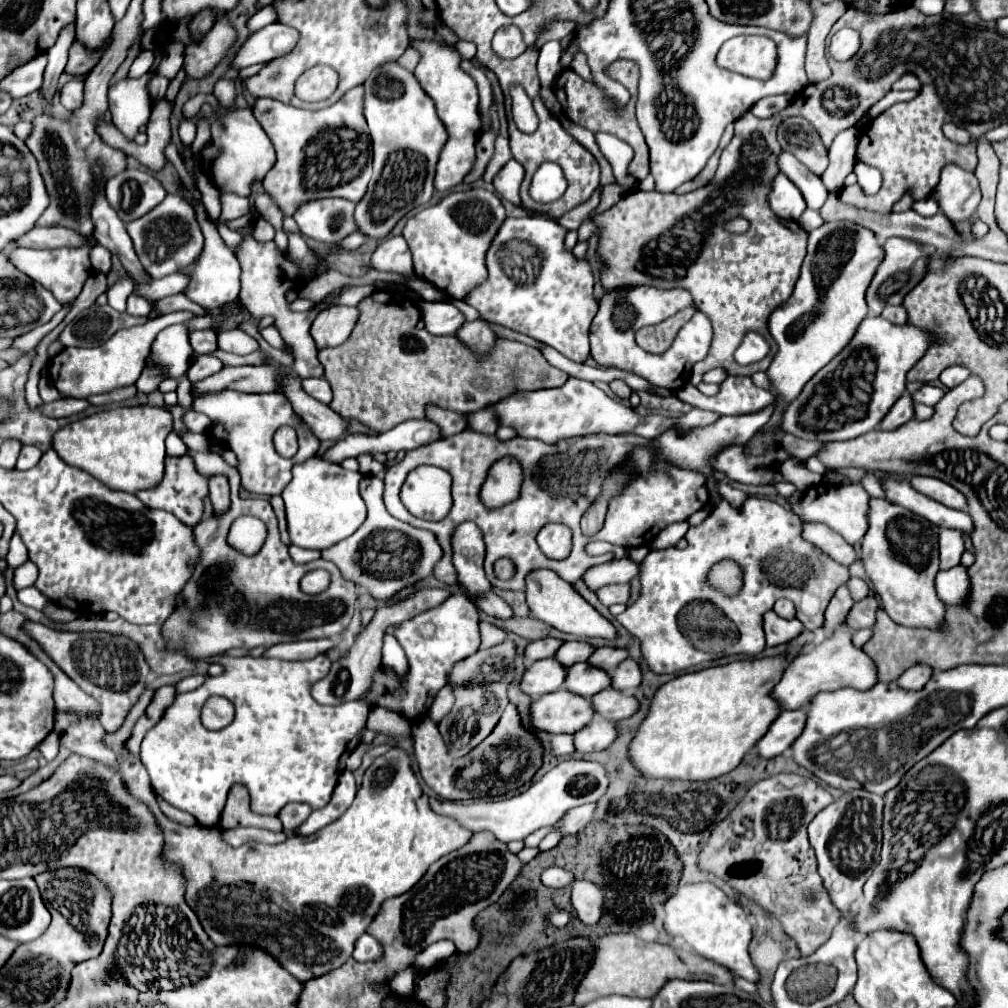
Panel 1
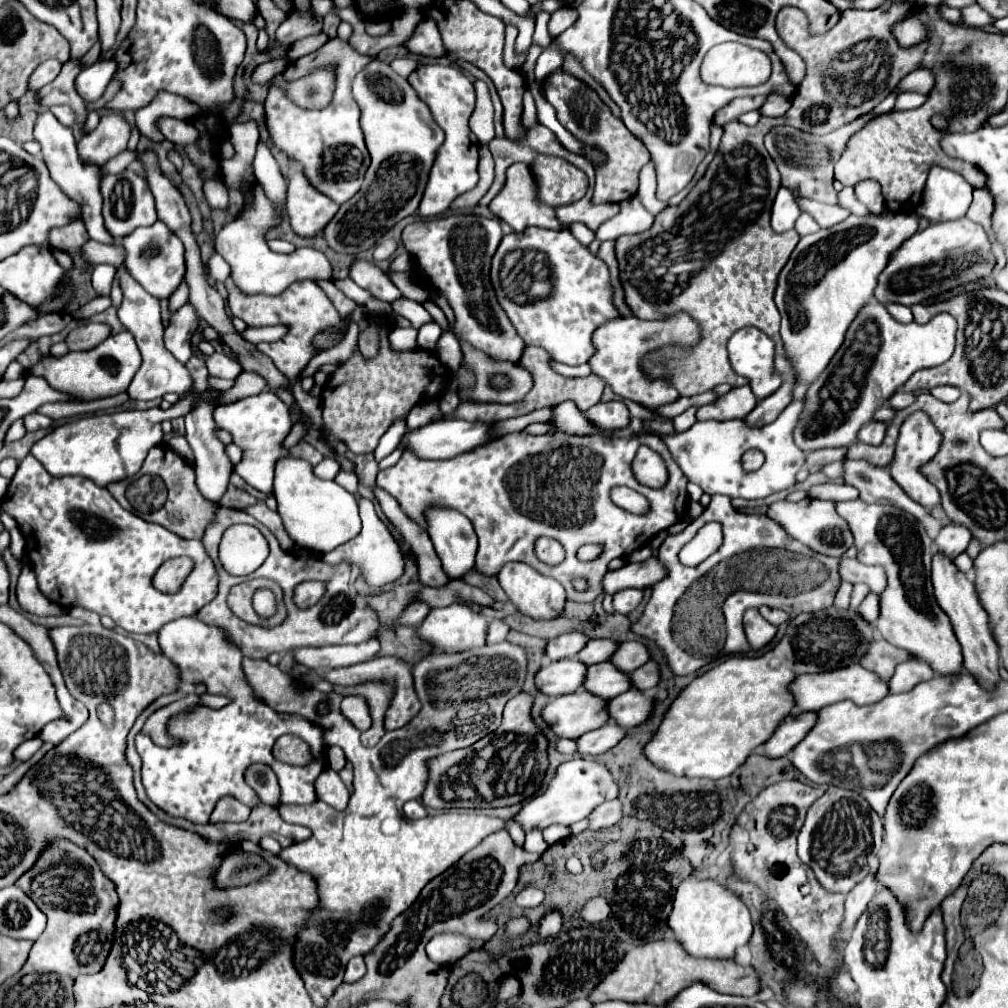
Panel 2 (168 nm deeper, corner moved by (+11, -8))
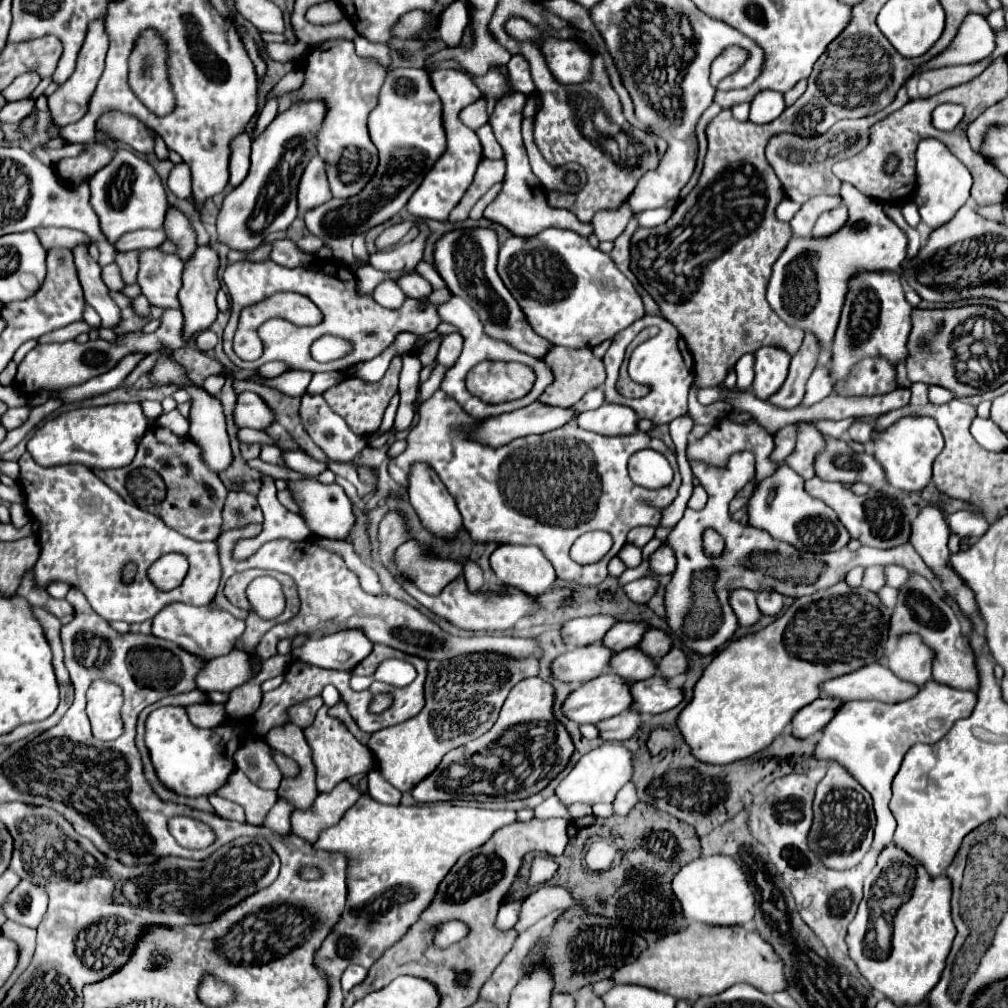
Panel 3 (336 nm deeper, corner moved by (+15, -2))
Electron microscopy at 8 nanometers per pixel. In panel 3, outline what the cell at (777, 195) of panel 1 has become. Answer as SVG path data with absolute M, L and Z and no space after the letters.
M783 197L781 203L779 203L777 209L775 209L775 217L777 217L779 221L791 221L791 217L799 211L799 207L801 207L801 205L797 205L795 201L789 201L789 197Z

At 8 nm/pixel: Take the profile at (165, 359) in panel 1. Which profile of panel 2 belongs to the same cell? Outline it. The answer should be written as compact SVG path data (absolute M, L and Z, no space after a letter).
M185 303L171 315L171 323L165 329L165 347L173 351L175 359L181 363L187 363L191 353L191 339L199 331L201 317L197 315L195 307L191 303Z

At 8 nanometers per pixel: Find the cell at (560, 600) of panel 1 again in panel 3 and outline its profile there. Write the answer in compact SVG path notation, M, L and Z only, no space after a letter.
M499 545L489 561L495 577L503 585L521 589L529 597L545 593L557 579L551 563L537 547Z

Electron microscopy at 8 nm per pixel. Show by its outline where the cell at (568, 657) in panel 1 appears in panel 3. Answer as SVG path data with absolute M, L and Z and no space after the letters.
M617 623L617 625L613 625L613 629L609 629L609 633L603 637L603 645L613 647L615 651L635 647L635 645L641 641L645 629L647 629L645 623Z

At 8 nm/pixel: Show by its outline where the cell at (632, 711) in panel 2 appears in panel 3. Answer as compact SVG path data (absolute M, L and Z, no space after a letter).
M659 675L633 683L631 693L633 693L631 709L641 715L655 715L655 713L669 711L675 705L679 705L683 699L681 689L669 687L667 681Z

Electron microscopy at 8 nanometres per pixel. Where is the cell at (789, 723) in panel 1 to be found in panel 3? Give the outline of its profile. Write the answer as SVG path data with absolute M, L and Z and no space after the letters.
M819 697L817 701L805 705L805 709L799 709L791 721L791 735L797 739L815 735L829 723L837 707L841 707L841 701L829 697Z

